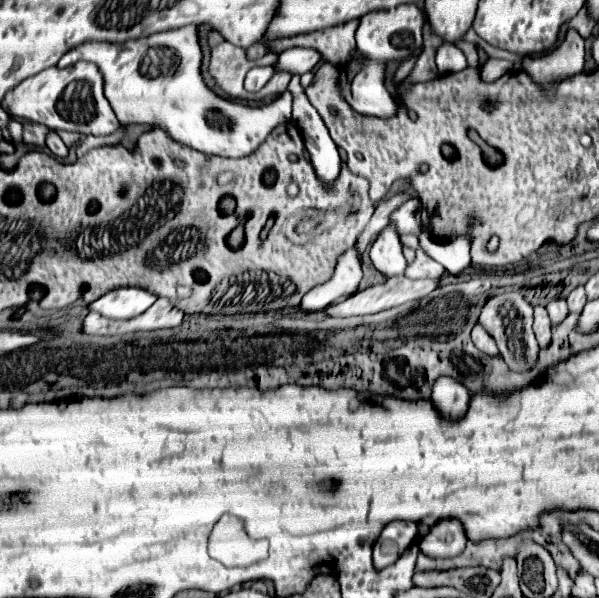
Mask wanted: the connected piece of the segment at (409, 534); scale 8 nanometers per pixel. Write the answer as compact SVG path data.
M394 520L392 524L388 524L374 544L372 554L374 568L382 570L384 566L396 562L396 558L408 548L408 542L412 542L414 538L416 538L416 524L404 520Z

